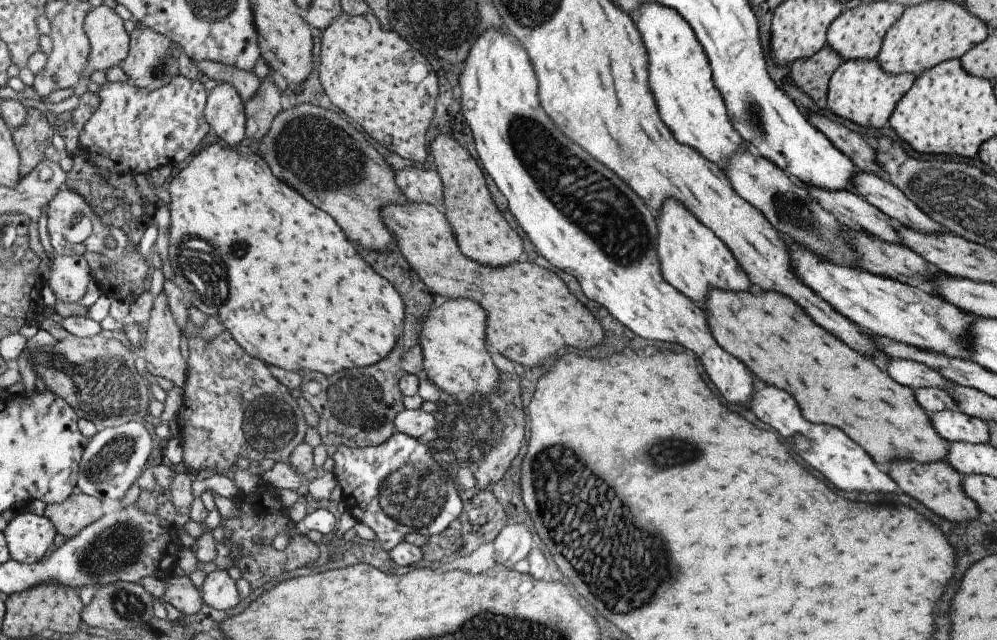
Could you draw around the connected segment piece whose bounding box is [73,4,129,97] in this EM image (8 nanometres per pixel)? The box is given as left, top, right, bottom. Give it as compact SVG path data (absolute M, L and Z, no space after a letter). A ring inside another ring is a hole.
M101 4L91 8L91 10L85 15L82 27L85 31L85 36L88 38L90 51L82 76L77 82L77 90L73 91L75 92L73 94L77 97L83 93L83 83L89 78L89 75L94 70L102 70L105 72L109 67L119 64L120 60L125 58L128 51L129 40L127 32L123 29L123 21L113 9L106 5Z

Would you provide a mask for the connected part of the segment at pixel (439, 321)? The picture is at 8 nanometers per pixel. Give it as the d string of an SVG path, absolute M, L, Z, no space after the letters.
M447 299L422 320L418 342L422 352L421 372L436 384L446 397L475 398L487 396L498 385L498 370L485 346L484 310L472 300Z

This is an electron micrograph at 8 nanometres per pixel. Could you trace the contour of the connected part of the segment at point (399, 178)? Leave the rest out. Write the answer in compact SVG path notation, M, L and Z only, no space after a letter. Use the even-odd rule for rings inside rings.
M404 167L394 173L394 181L407 201L427 203L443 212L442 182L436 170Z

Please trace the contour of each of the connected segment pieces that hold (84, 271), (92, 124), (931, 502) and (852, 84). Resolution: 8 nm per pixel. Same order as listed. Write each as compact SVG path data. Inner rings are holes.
M54 254L49 259L51 267L49 277L44 281L51 288L57 300L61 302L79 302L85 291L85 285L90 281L90 268L83 255Z
M182 75L152 91L129 86L126 81L104 82L98 91L96 109L78 132L81 155L98 168L98 176L114 172L147 175L159 166L181 164L210 130L204 117L207 95L199 80Z
M897 460L889 468L889 476L905 494L911 494L911 498L921 502L939 518L945 518L957 524L957 522L967 522L981 515L978 506L962 491L963 476L945 461L919 464L917 461Z
M842 60L835 72L829 77L826 90L826 108L835 116L839 116L839 118L845 118L845 120L854 122L859 126L877 130L877 128L881 128L888 121L897 101L911 88L915 77L916 75L910 75L909 73L890 75L883 72L874 60Z

